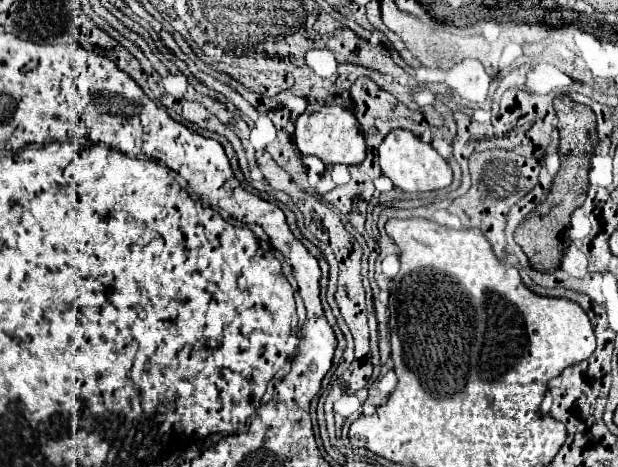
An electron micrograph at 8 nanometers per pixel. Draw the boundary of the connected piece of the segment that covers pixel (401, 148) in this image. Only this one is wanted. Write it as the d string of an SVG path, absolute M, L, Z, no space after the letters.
M394 129L388 133L388 137L382 141L380 149L380 169L386 177L392 179L396 187L402 191L414 193L414 191L434 191L444 189L452 183L452 169L448 167L446 159L438 155L438 151L432 147L432 143L424 143L420 137L412 135L406 129Z

